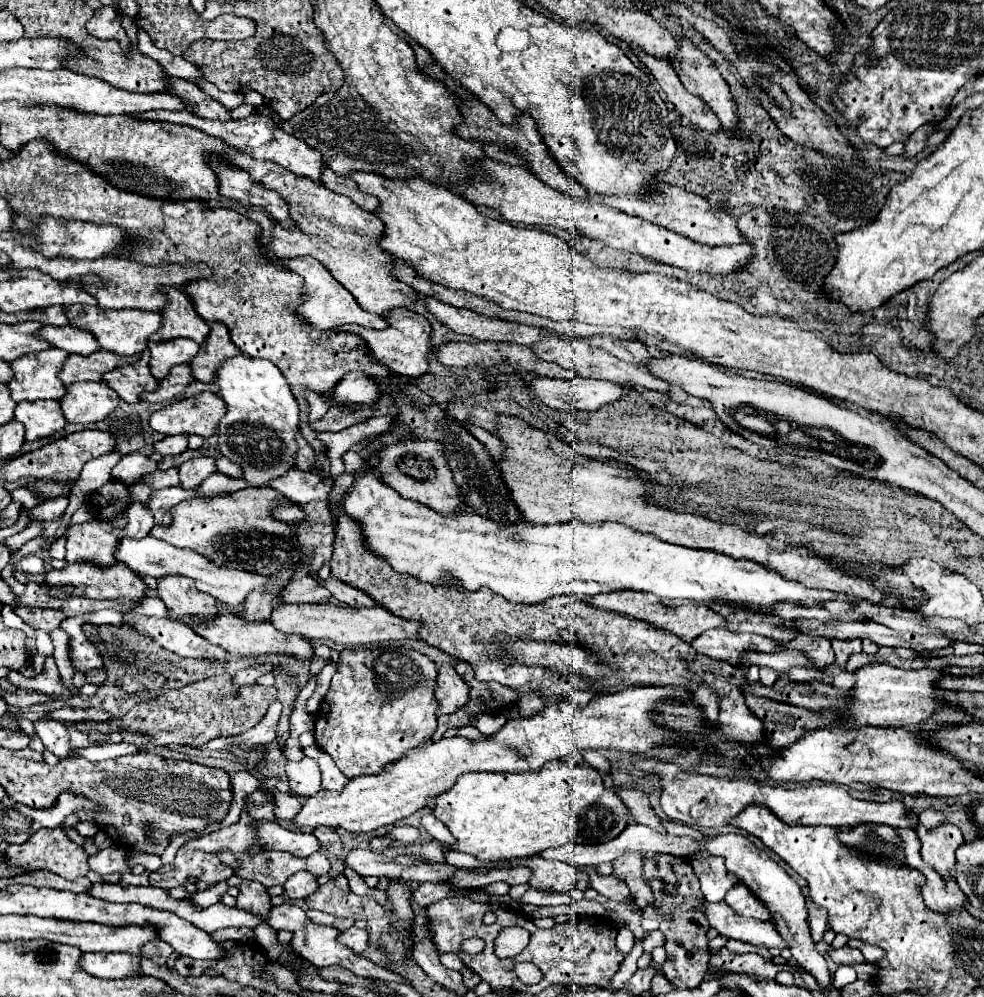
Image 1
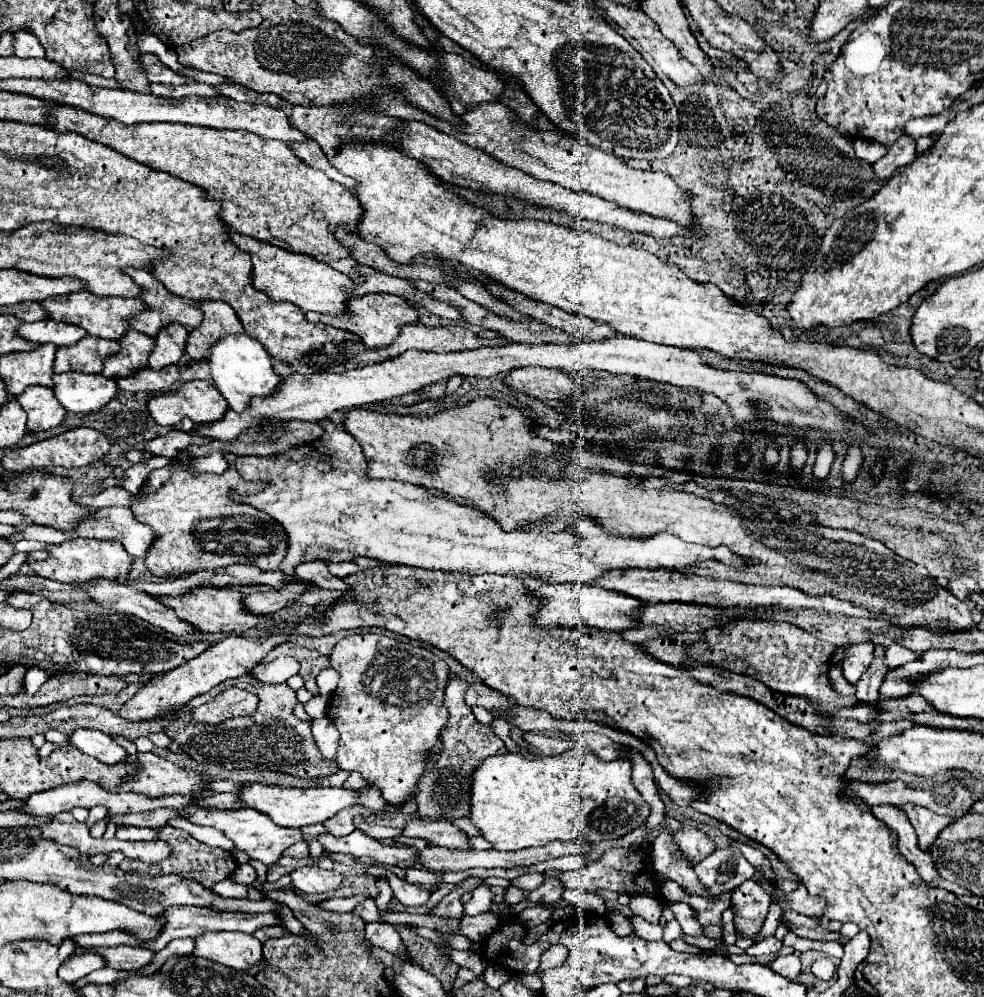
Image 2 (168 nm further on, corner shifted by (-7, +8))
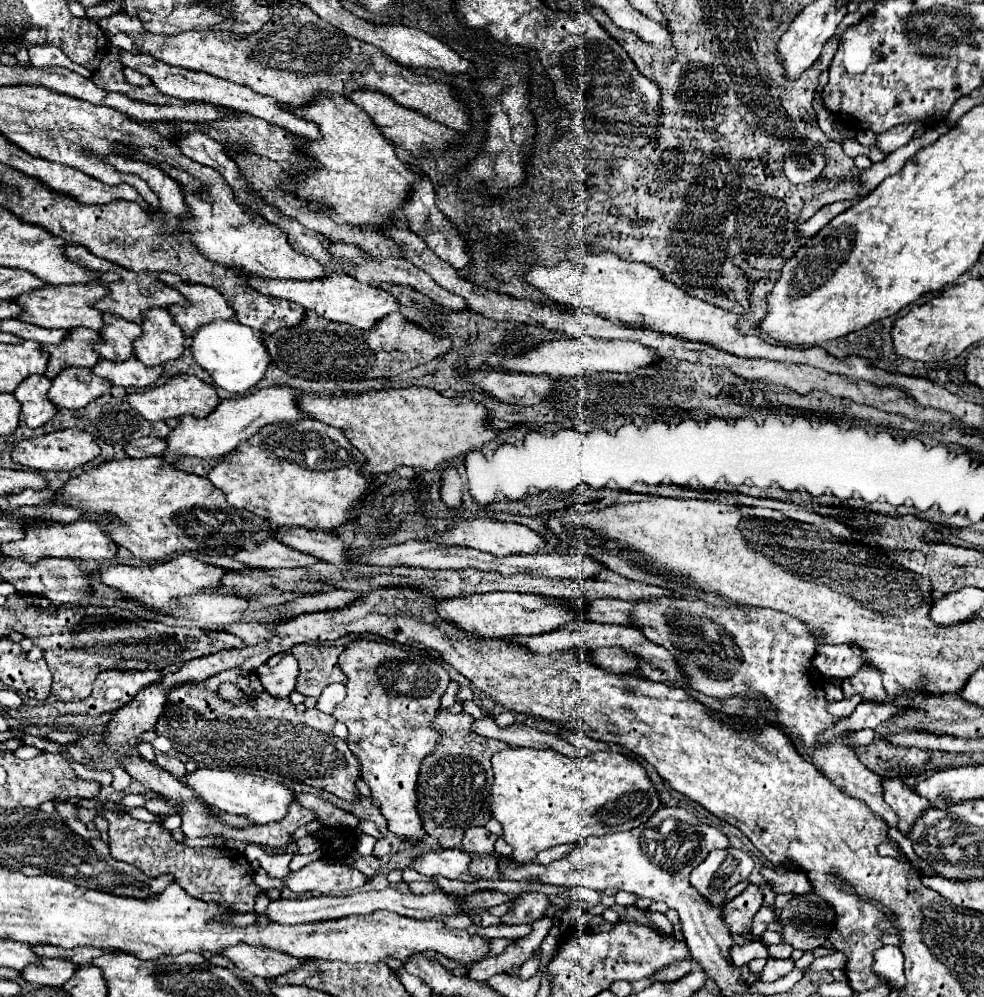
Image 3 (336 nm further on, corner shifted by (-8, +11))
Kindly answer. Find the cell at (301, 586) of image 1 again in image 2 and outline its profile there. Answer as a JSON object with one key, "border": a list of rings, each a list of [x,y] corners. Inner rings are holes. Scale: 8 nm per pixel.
{"border":[[[289,583],[281,587],[279,591],[267,591],[267,593],[251,593],[243,597],[243,605],[253,615],[271,615],[279,609],[283,609],[287,603],[295,601],[299,593],[309,589],[307,583]]]}

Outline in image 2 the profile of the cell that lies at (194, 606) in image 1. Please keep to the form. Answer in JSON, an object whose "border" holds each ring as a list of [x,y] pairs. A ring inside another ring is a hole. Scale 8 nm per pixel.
{"border":[[[183,451],[171,459],[171,479],[159,489],[149,491],[147,481],[137,493],[137,503],[131,505],[131,511],[137,521],[147,523],[155,531],[155,543],[151,543],[145,565],[151,573],[163,575],[183,575],[199,569],[215,569],[225,565],[225,551],[233,551],[237,561],[247,561],[257,565],[263,571],[275,571],[287,553],[287,535],[283,527],[265,515],[263,511],[237,503],[229,497],[231,491],[241,495],[257,493],[265,483],[243,483],[239,471],[233,463],[233,453],[225,455],[229,467],[225,473],[191,473],[189,465],[195,457],[185,455]]]}

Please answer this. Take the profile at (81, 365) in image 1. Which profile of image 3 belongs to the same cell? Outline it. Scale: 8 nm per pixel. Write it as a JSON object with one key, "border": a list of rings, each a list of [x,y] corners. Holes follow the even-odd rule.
{"border":[[[76,328],[76,330],[70,330],[64,342],[44,344],[44,350],[50,354],[46,376],[56,378],[64,368],[70,368],[70,366],[94,368],[94,364],[100,358],[94,352],[96,342],[100,342],[98,332],[92,332],[88,328]]]}

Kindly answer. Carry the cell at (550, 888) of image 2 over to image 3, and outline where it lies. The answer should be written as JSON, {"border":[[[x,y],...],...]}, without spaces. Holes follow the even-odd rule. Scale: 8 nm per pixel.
{"border":[[[524,892],[516,898],[514,908],[502,918],[504,924],[532,924],[546,914],[550,898],[542,892]]]}

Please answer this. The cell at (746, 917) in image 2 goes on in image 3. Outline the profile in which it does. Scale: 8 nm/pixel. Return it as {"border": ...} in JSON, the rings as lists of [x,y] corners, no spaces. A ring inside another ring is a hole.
{"border":[[[748,884],[748,888],[736,896],[734,900],[724,904],[724,920],[730,924],[732,934],[742,934],[742,936],[752,936],[752,920],[756,912],[762,908],[762,892],[756,884]]]}

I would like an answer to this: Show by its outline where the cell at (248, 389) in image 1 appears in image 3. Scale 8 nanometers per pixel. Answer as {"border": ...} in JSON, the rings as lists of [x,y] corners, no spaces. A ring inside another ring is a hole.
{"border":[[[236,320],[206,324],[192,338],[190,350],[196,358],[196,362],[212,376],[214,386],[228,390],[228,392],[246,394],[250,388],[254,388],[264,378],[266,368],[270,364],[262,338],[252,328],[248,328]]]}

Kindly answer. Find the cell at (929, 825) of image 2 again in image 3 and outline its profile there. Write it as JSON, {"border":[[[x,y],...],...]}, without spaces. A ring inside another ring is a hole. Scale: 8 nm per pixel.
{"border":[[[890,778],[884,782],[884,800],[896,810],[900,816],[900,832],[908,834],[918,818],[930,808],[928,800],[922,796],[916,796],[910,786],[902,782],[902,778]]]}

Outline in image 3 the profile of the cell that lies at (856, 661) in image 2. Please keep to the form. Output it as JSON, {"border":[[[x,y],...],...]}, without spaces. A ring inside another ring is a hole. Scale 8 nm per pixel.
{"border":[[[862,664],[860,670],[856,672],[856,676],[846,678],[840,684],[844,696],[852,696],[852,694],[862,694],[864,700],[868,698],[878,698],[878,700],[886,700],[888,694],[882,686],[882,674],[878,668],[872,668],[870,664]]]}

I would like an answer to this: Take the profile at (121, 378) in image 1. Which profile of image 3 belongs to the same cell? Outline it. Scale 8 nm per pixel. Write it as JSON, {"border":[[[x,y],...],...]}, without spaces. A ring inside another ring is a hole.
{"border":[[[104,314],[104,332],[100,332],[102,342],[94,344],[96,352],[110,362],[124,362],[134,356],[134,340],[142,336],[142,328],[120,316]]]}

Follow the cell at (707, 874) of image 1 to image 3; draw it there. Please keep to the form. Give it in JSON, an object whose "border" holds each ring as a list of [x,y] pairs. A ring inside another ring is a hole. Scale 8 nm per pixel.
{"border":[[[724,848],[724,850],[710,850],[708,856],[692,870],[690,884],[708,898],[710,904],[722,906],[726,892],[746,880],[754,870],[754,860],[738,850],[738,848]]]}

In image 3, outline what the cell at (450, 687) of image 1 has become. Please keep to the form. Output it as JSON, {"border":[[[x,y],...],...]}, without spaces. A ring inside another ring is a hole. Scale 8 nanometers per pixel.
{"border":[[[440,710],[434,720],[434,728],[442,732],[442,740],[436,750],[428,754],[422,762],[422,770],[418,776],[418,814],[422,818],[424,830],[440,840],[442,848],[454,848],[460,844],[464,830],[472,826],[484,826],[490,816],[490,786],[492,786],[492,768],[490,758],[508,748],[508,744],[478,736],[472,730],[474,718],[468,712],[452,714],[448,710]]]}

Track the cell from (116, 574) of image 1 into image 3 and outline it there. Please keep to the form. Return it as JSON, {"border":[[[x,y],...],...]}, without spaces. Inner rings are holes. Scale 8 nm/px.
{"border":[[[80,520],[76,524],[34,524],[26,530],[24,540],[6,544],[2,548],[6,556],[20,558],[36,564],[40,558],[72,558],[72,560],[112,560],[118,554],[118,544],[96,522]]]}

